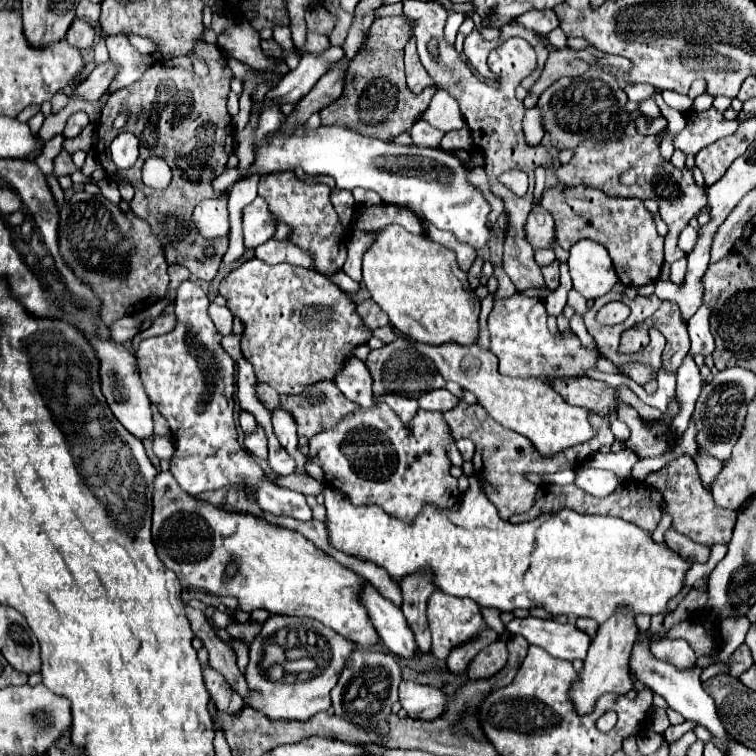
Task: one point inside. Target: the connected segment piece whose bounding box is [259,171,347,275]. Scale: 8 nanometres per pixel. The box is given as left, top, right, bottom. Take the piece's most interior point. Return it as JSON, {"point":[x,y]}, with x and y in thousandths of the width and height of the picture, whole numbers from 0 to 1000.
{"point":[401,271]}

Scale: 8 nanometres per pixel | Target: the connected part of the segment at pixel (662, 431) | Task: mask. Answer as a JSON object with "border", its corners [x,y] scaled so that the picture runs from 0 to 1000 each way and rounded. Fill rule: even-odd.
{"border":[[[821,533],[816,546],[819,546],[819,557],[824,557],[835,570],[824,591],[843,599],[845,607],[877,604],[890,597],[896,578],[880,557],[853,557],[829,533]]]}

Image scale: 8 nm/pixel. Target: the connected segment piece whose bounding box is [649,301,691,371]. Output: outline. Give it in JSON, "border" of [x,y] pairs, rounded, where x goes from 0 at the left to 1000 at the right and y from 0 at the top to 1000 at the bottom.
{"border":[[[877,398],[874,406],[864,414],[858,422],[864,433],[869,433],[880,448],[880,464],[877,464],[877,488],[896,491],[896,485],[903,480],[909,464],[911,464],[911,440],[909,440],[909,425],[901,419],[898,403],[890,398]]]}

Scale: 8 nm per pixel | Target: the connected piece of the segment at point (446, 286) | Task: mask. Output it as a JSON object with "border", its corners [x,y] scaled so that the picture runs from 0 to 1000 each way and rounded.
{"border":[[[509,298],[496,308],[493,321],[480,337],[480,374],[491,388],[491,396],[515,417],[515,427],[533,443],[570,456],[604,451],[620,456],[631,451],[634,396],[618,374],[618,361],[604,353],[602,335],[586,324],[570,319],[562,311],[546,311],[530,298]]]}

